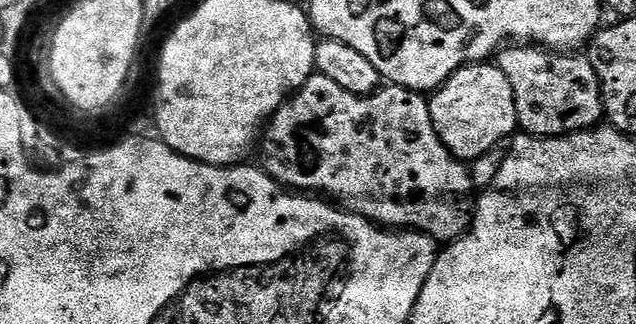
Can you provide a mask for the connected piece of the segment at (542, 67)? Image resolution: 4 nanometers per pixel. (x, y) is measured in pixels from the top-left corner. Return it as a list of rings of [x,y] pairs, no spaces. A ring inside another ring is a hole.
[[[505,46],[498,53],[498,67],[506,78],[510,78],[516,123],[521,133],[562,136],[570,132],[583,132],[601,123],[604,100],[600,97],[596,71],[587,55],[549,50],[543,46]]]

